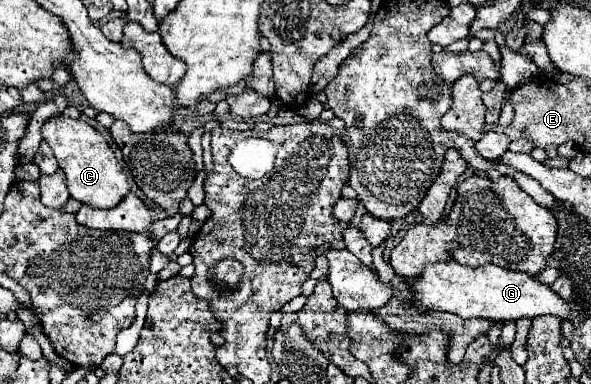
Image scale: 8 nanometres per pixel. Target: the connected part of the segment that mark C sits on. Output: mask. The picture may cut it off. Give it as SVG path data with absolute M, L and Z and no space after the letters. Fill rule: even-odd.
M55 115L53 119L43 123L41 135L51 145L55 159L65 173L67 191L73 199L95 209L111 209L119 203L119 199L123 199L123 195L129 193L127 175L119 165L115 151L105 141L105 137L83 119L75 121L63 115Z

